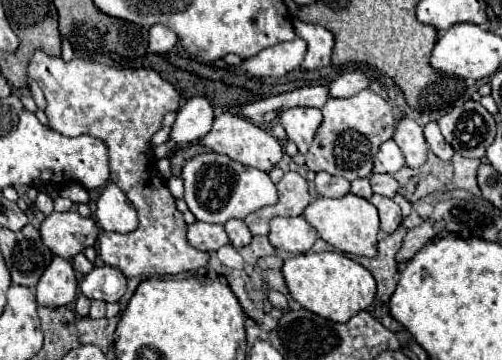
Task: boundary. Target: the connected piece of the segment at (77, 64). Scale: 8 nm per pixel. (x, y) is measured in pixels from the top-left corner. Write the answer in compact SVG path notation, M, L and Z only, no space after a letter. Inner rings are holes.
M41 49L35 51L33 59L29 61L27 69L29 77L39 83L39 87L45 93L47 107L45 115L49 119L49 127L61 135L75 137L81 133L93 135L97 139L103 139L109 149L109 167L111 167L111 181L123 189L123 193L129 197L129 201L135 205L139 213L139 227L133 233L120 234L115 232L102 232L99 237L99 255L103 263L111 267L119 267L127 279L137 275L179 275L185 271L197 271L209 263L209 253L199 251L187 243L187 223L183 221L183 213L175 207L175 197L167 189L161 175L155 171L153 163L153 147L151 137L155 131L159 131L163 115L167 111L179 109L179 93L177 89L167 83L155 69L151 68L123 68L97 61L63 61L61 57L49 57Z

